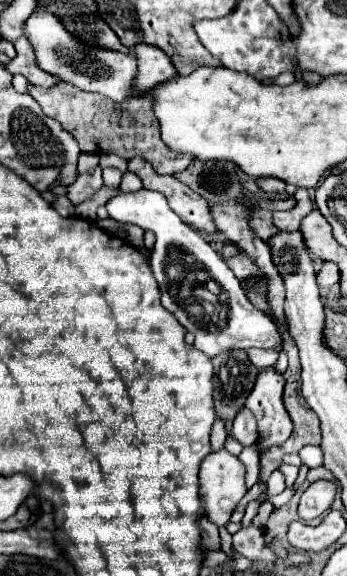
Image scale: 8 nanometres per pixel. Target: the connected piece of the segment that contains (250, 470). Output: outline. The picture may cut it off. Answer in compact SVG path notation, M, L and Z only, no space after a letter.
M244 447L244 451L238 457L244 467L246 467L246 489L250 489L256 481L258 481L258 469L260 469L260 461L258 461L258 453L254 451L254 447Z

